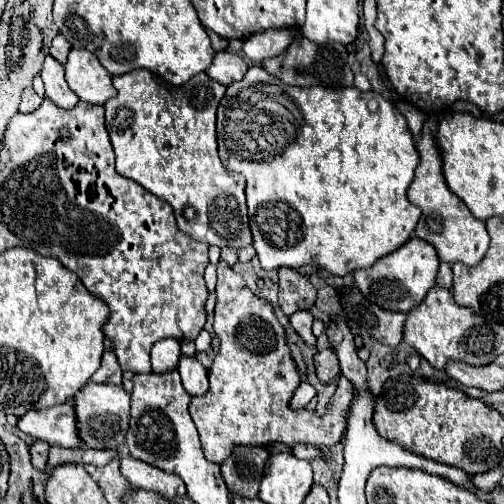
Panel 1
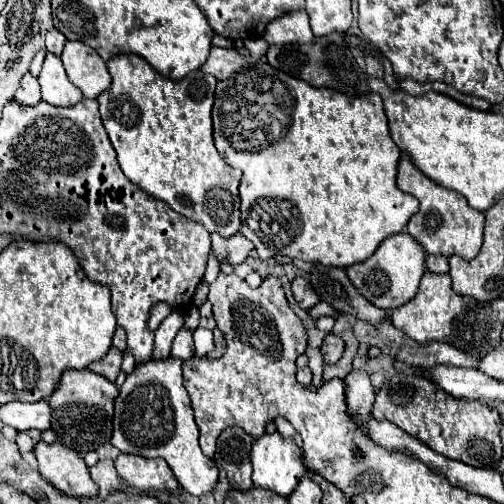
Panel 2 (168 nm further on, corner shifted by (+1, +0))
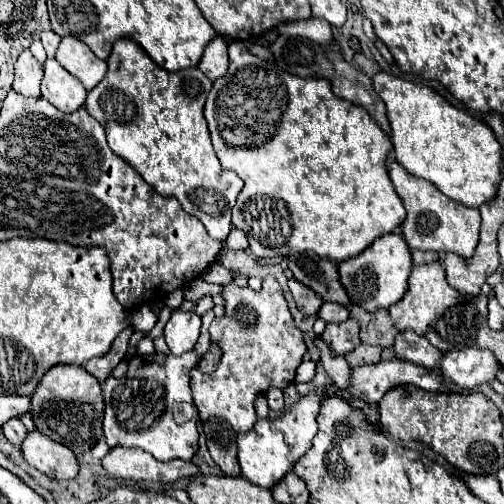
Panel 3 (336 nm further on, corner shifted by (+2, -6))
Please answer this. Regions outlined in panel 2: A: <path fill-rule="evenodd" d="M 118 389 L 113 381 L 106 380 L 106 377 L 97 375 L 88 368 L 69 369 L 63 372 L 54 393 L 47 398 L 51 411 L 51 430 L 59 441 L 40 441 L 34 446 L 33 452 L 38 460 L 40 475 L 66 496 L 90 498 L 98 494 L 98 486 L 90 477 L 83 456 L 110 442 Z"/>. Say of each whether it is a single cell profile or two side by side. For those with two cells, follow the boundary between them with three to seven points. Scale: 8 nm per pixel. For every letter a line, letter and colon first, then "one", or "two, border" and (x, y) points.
A: two, border (58, 442), (72, 448), (82, 456)

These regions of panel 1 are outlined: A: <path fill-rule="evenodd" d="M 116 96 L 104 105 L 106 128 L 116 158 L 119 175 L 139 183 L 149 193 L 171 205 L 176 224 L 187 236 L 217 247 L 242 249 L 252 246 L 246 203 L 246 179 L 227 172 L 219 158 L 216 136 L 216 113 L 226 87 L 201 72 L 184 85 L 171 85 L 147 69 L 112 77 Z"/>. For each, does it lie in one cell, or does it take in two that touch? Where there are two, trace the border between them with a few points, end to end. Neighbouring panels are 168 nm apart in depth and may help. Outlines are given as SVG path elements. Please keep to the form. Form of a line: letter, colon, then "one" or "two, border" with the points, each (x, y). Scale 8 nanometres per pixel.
A: one

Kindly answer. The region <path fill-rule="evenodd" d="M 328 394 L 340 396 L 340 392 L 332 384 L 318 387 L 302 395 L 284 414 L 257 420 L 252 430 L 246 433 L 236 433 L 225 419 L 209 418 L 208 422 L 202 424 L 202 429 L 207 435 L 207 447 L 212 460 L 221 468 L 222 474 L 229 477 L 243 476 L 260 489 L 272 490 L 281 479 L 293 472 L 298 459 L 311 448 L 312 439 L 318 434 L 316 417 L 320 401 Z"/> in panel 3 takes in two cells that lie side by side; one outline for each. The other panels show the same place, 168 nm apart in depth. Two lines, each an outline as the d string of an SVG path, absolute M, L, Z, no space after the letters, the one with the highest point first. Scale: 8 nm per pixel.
M332 384L328 387L318 387L302 395L284 414L257 420L252 430L238 434L238 461L242 476L260 489L272 490L281 479L292 473L298 459L311 448L312 439L318 434L316 417L320 401L328 394L340 396L340 392Z
M209 418L202 424L207 435L207 447L212 460L221 468L222 474L229 477L242 476L238 461L238 433L225 419Z

